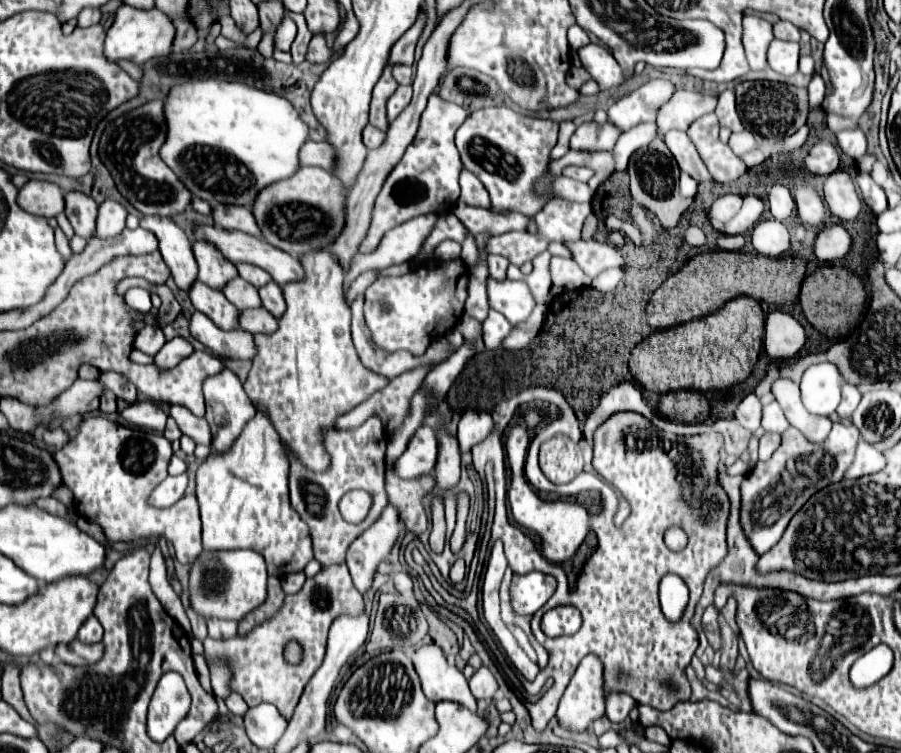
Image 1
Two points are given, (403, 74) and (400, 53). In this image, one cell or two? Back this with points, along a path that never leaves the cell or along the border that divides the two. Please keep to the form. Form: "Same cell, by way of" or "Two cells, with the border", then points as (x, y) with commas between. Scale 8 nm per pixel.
Two cells, with the border (392, 69), (393, 66), (398, 65), (410, 67), (415, 66)

